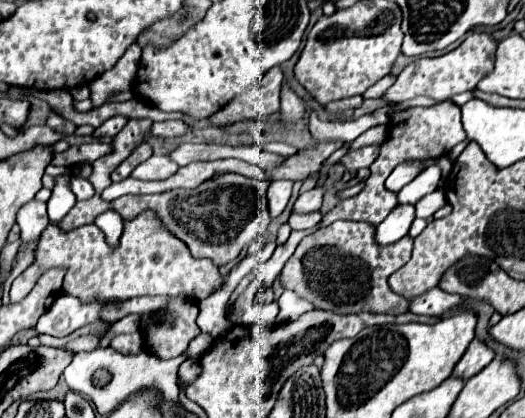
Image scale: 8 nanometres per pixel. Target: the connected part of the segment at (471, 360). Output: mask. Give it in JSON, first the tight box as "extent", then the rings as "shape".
{"extent":[451,338,495,380],"shape":[[[477,338],[469,344],[467,352],[463,354],[463,358],[457,362],[455,370],[451,376],[461,378],[461,380],[469,380],[471,376],[479,374],[491,360],[495,358],[493,350],[489,350],[483,342],[479,342]]]}

